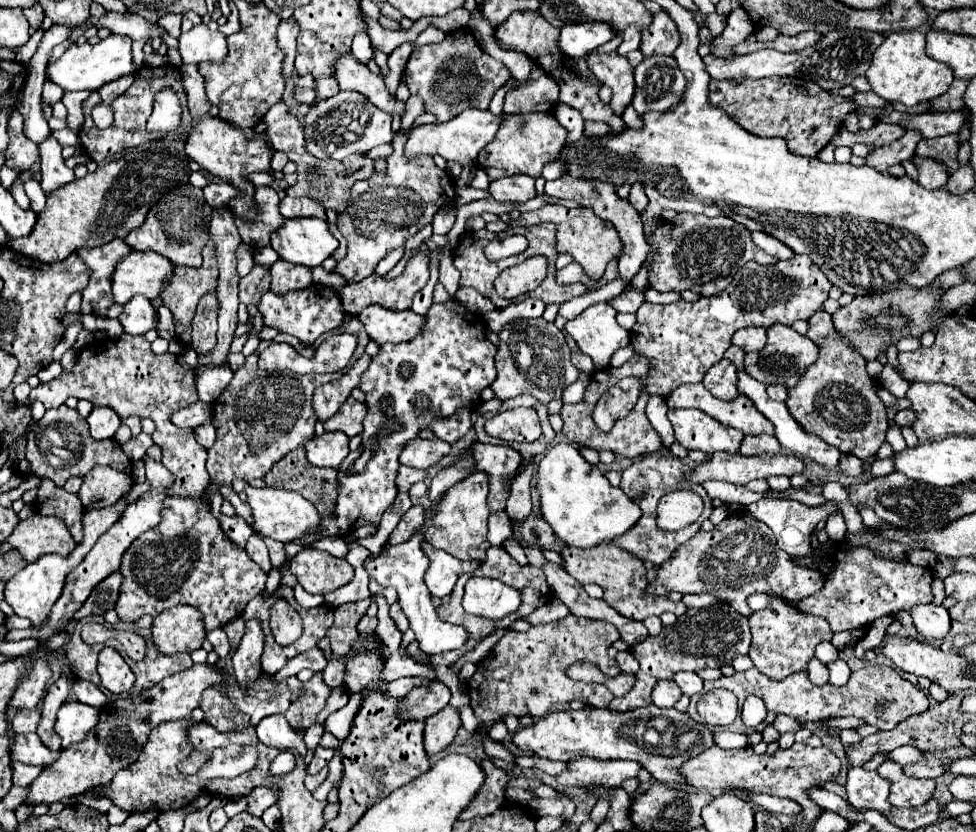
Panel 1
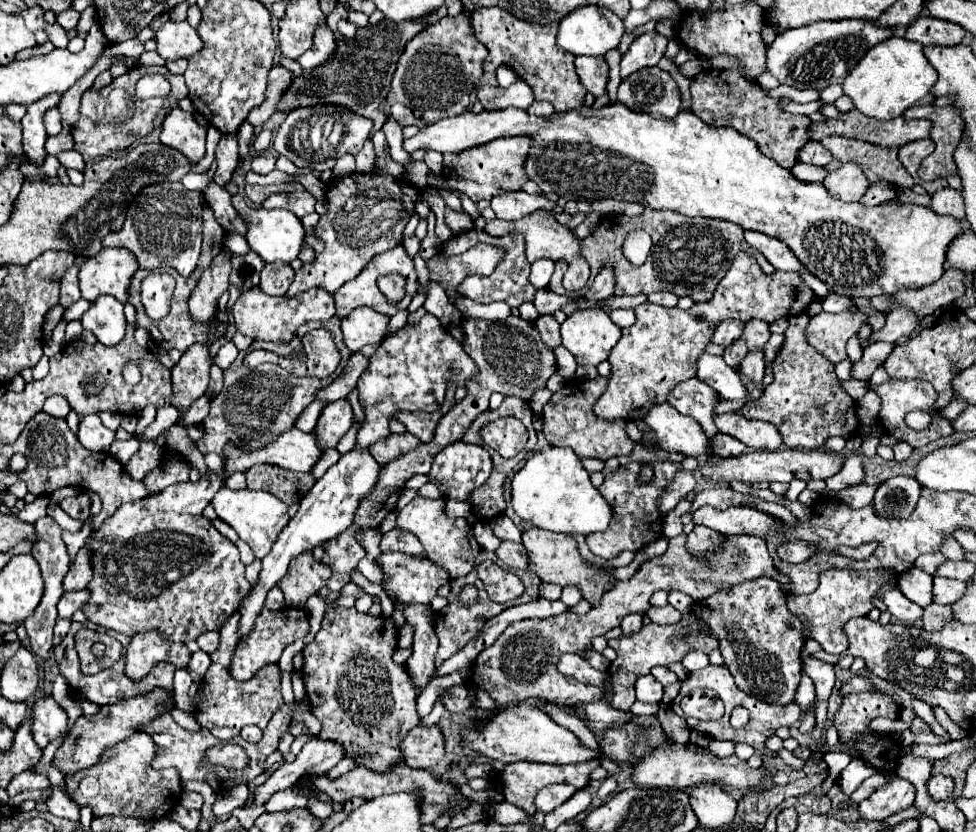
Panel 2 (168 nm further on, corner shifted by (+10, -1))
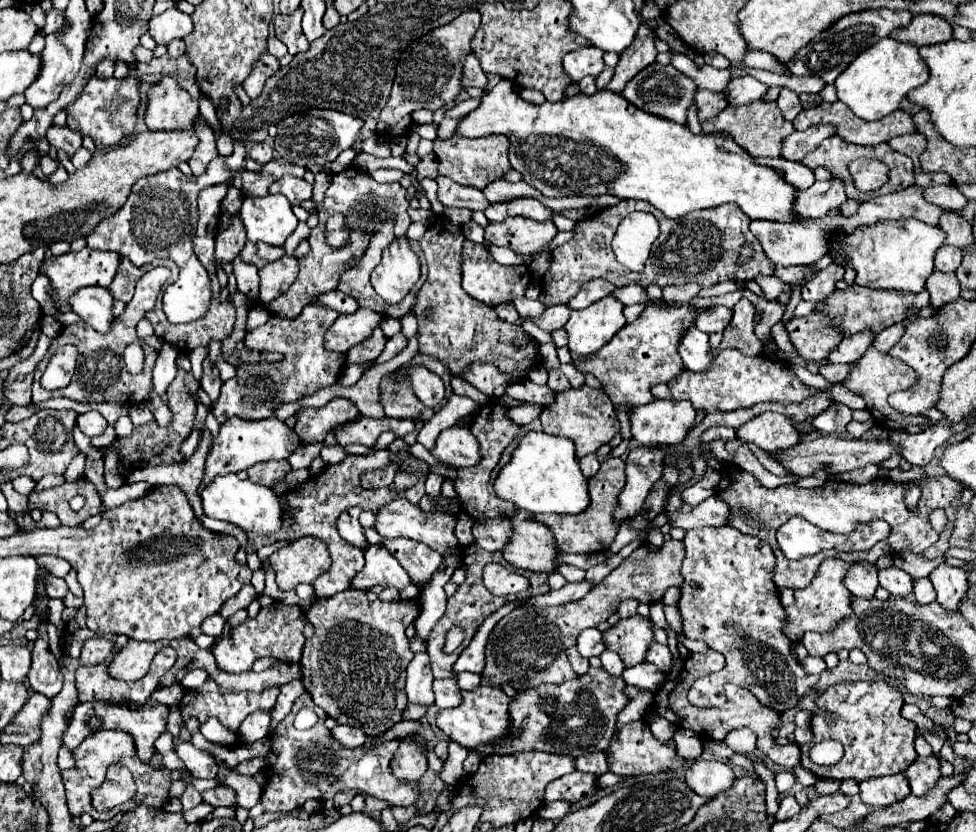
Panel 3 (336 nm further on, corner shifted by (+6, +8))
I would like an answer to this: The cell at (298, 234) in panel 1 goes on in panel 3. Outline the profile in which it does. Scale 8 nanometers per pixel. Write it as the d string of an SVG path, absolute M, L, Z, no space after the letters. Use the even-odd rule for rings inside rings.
M270 193L264 197L246 197L240 207L240 217L248 239L268 245L284 245L286 237L298 225L286 197Z

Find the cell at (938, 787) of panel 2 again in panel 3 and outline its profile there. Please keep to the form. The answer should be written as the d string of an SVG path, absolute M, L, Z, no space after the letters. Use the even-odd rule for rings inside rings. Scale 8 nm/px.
M934 755L930 757L918 757L906 771L904 771L908 783L912 783L912 795L924 795L932 785L936 785L940 777L938 759Z

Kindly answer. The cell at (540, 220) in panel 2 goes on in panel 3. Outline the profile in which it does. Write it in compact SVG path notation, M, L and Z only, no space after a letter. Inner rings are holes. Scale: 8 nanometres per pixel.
M508 217L502 223L490 223L486 227L486 243L508 247L520 255L534 255L548 245L556 235L552 221L530 221L522 217Z

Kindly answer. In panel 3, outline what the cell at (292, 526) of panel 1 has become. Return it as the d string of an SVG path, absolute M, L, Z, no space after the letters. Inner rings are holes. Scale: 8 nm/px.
M230 473L230 475L216 475L210 483L206 483L198 491L198 495L202 499L206 517L228 521L244 531L256 531L256 533L274 533L280 529L282 507L278 495L270 487L254 485L250 479L240 481L234 473Z

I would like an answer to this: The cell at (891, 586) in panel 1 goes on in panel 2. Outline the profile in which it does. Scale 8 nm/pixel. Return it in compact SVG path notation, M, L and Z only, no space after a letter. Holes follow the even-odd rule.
M828 568L820 574L820 586L812 594L790 594L786 596L788 610L794 610L796 614L802 614L812 624L812 638L822 644L822 648L830 654L842 654L842 626L854 618L854 616L866 616L874 604L874 598L884 596L886 590L898 588L898 572L896 570L838 570Z

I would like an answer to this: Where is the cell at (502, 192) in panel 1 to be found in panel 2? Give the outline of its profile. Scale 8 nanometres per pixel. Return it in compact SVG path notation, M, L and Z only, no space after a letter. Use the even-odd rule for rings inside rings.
M504 190L502 194L494 196L490 200L492 210L496 212L496 218L502 220L520 220L526 214L532 214L538 208L550 208L550 200L544 196L528 194L524 190Z

